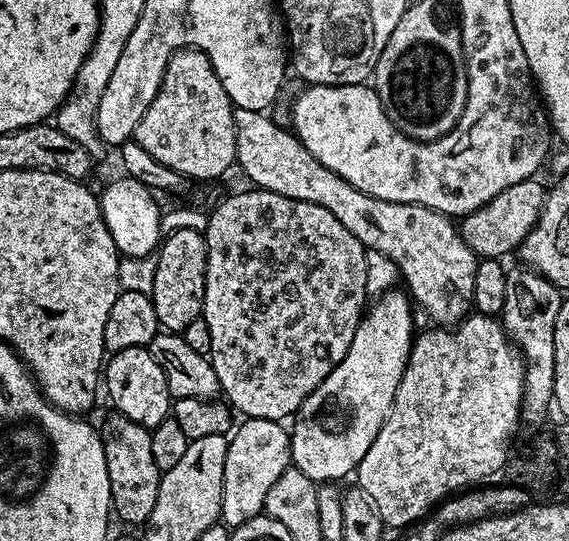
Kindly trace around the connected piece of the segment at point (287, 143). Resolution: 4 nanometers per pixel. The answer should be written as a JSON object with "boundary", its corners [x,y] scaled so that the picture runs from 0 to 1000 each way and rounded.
{"boundary":[[[425,200],[411,205],[413,266],[417,270],[415,309],[431,316],[436,336],[446,348],[466,348],[471,355],[497,359],[504,366],[518,366],[533,373],[547,373],[554,381],[568,381],[568,388],[582,388],[643,462],[671,466],[698,494],[703,516],[712,518],[710,530],[722,549],[724,560],[756,584],[759,597],[768,603],[801,603],[826,582],[831,569],[831,538],[835,536],[835,499],[842,475],[814,447],[810,423],[791,401],[777,392],[757,388],[735,377],[703,377],[680,373],[673,366],[652,366],[638,359],[638,351],[624,351],[617,336],[596,329],[568,299],[561,299],[533,270],[529,257],[506,235],[492,237],[466,207],[443,207]]]}

